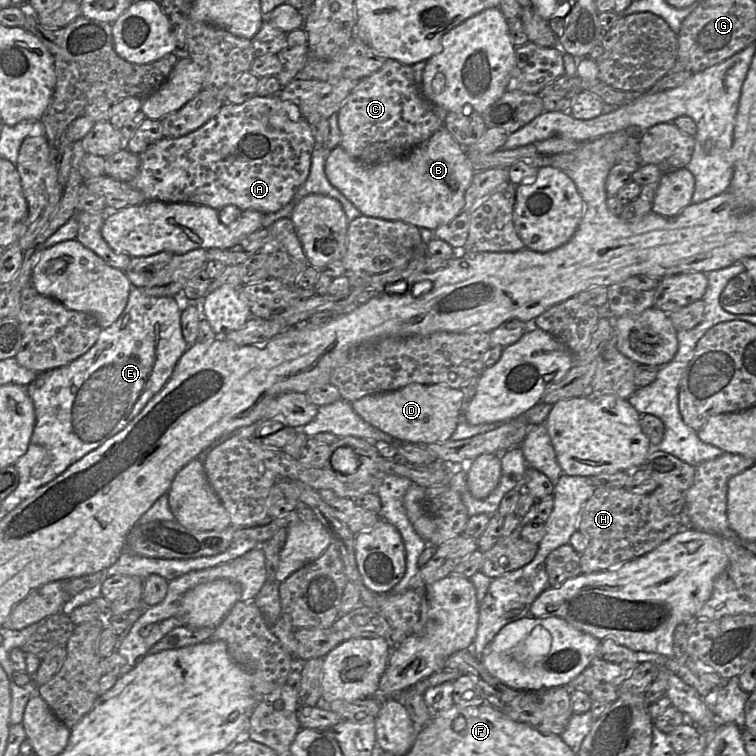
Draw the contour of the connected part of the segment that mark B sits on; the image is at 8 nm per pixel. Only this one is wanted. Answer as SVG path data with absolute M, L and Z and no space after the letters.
M445 126L433 133L427 140L414 146L407 153L379 163L366 163L349 155L340 145L329 151L325 162L325 174L355 207L366 216L401 220L430 230L450 222L463 209L465 191L475 174L471 162L462 147Z

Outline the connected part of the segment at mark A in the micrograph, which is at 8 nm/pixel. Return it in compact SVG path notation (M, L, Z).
M255 95L242 104L225 102L213 118L211 118L199 129L187 135L178 138L162 137L159 141L151 145L148 149L139 155L139 172L137 176L128 184L142 192L147 201L158 200L163 202L191 203L209 206L218 211L227 205L234 205L237 206L240 210L256 210L264 214L274 213L288 204L292 200L296 191L307 180L310 173L312 153L315 146L316 141L310 124L296 104L281 99L279 95Z

